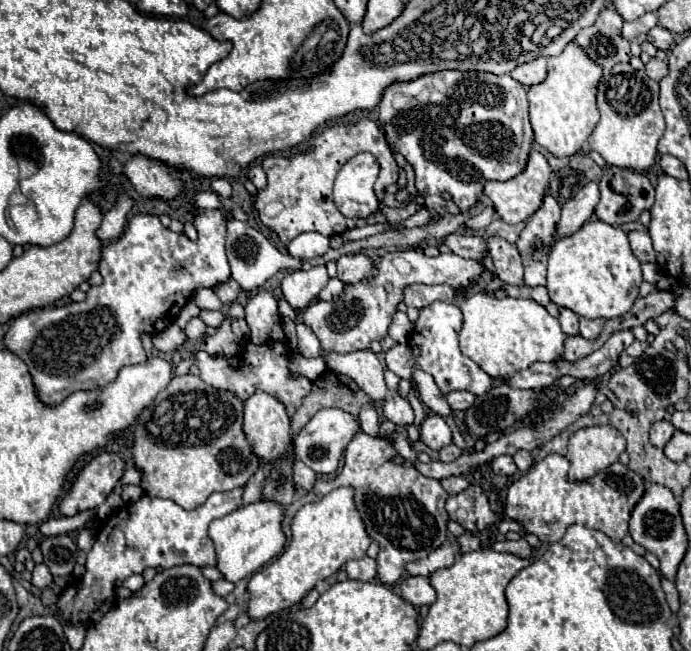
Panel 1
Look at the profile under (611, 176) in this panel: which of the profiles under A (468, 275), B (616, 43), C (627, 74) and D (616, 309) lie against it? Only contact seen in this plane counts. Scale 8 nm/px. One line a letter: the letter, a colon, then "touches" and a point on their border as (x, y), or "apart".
A: apart
B: apart
C: touches (629, 169)
D: touches (607, 223)

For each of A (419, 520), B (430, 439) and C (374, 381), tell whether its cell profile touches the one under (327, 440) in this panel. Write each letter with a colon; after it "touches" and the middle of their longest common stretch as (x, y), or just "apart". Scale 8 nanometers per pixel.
A: touches (350, 441)
B: apart
C: apart

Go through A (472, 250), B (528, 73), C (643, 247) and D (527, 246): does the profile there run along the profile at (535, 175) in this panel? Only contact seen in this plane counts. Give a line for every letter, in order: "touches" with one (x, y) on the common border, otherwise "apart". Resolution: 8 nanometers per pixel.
A: apart
B: apart
C: apart
D: touches (538, 209)

